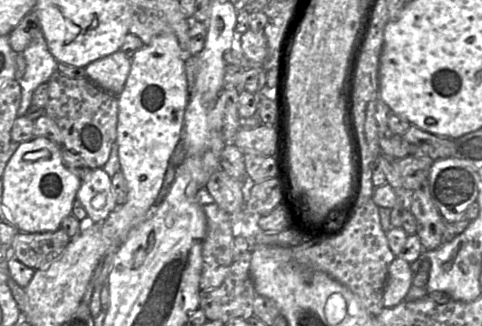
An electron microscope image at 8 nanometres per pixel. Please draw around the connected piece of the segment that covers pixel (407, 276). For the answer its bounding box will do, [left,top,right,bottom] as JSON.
[383,257,413,307]

